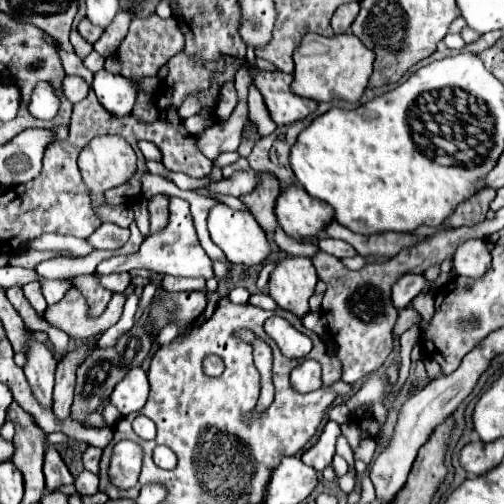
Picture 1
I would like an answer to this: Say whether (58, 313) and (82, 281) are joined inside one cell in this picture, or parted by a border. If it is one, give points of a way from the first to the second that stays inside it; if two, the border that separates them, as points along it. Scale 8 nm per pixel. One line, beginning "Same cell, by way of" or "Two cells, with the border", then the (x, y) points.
Two cells, with the border (72, 285), (85, 295), (89, 303), (89, 314), (93, 316), (101, 315), (105, 311), (112, 293)

